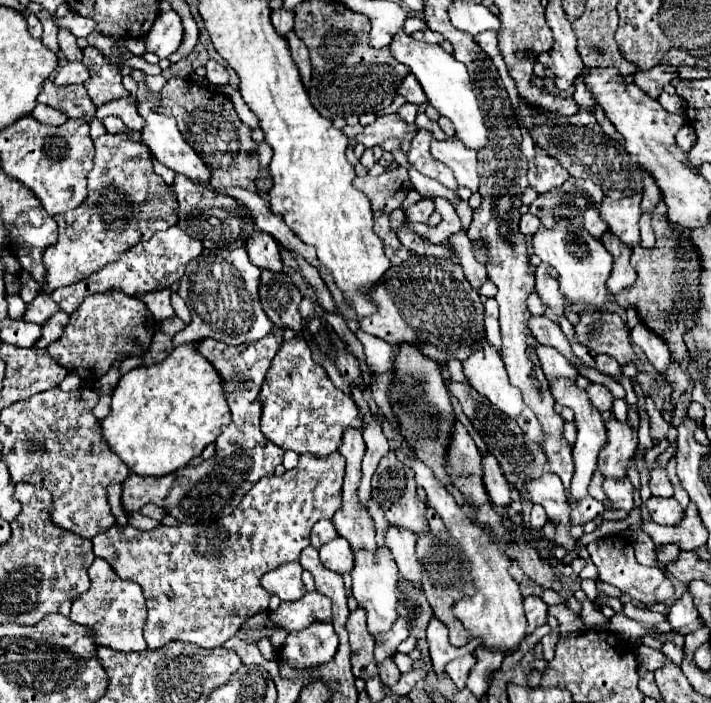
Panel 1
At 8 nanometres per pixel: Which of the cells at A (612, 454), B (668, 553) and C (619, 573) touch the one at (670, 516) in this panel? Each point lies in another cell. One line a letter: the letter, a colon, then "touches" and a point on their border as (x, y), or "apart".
A: apart
B: apart
C: apart

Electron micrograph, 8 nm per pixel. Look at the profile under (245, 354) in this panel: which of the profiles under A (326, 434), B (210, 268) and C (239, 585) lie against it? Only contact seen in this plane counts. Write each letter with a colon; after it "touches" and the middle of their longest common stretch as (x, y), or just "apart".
A: touches (261, 404)
B: touches (233, 344)
C: touches (233, 510)

